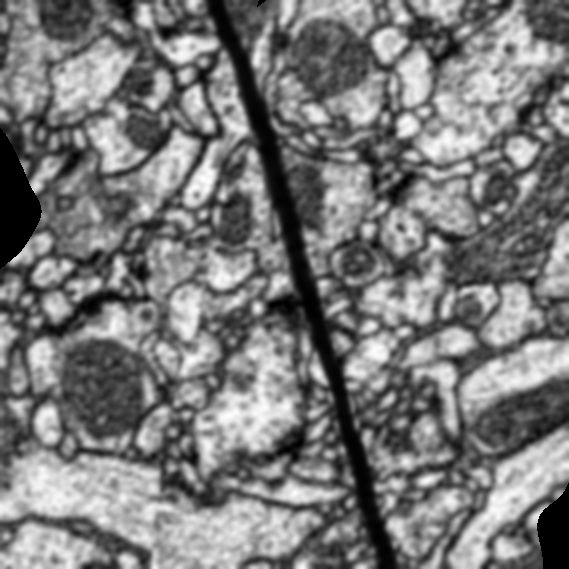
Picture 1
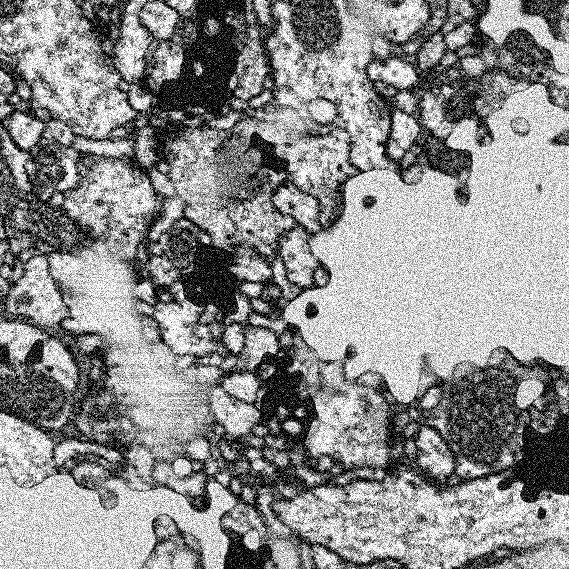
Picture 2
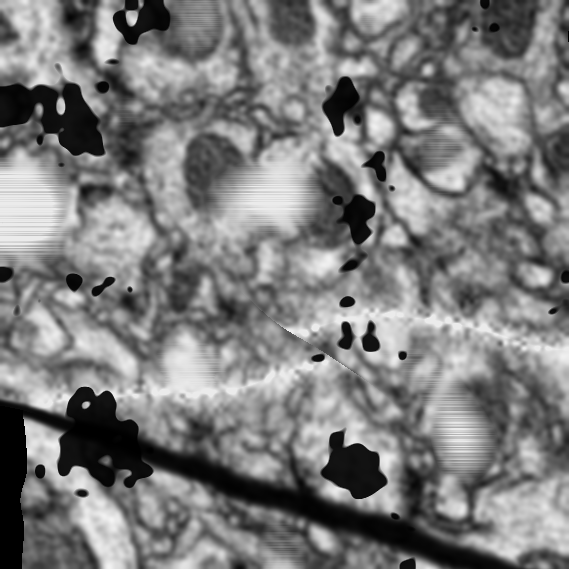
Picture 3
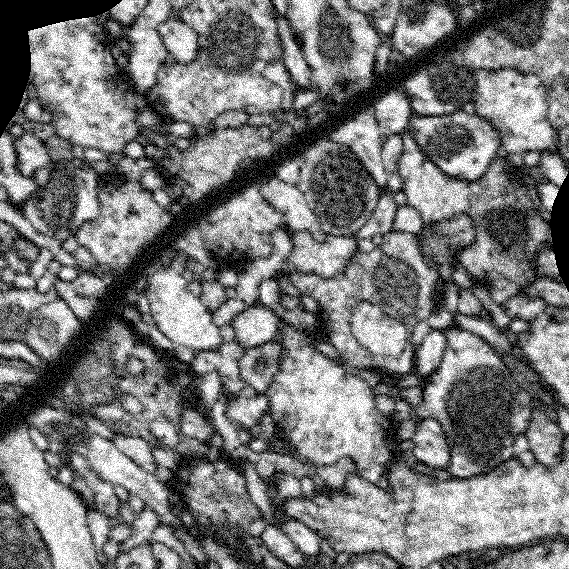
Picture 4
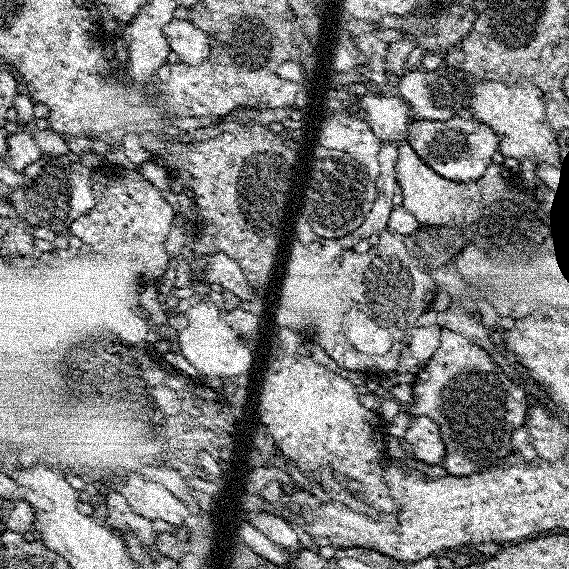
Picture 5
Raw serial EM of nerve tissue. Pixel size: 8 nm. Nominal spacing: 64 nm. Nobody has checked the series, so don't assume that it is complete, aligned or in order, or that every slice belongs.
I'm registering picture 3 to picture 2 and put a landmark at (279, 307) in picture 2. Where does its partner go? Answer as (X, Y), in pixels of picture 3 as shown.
(280, 347)

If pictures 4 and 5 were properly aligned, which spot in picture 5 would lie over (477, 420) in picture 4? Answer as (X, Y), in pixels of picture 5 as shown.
(471, 416)

